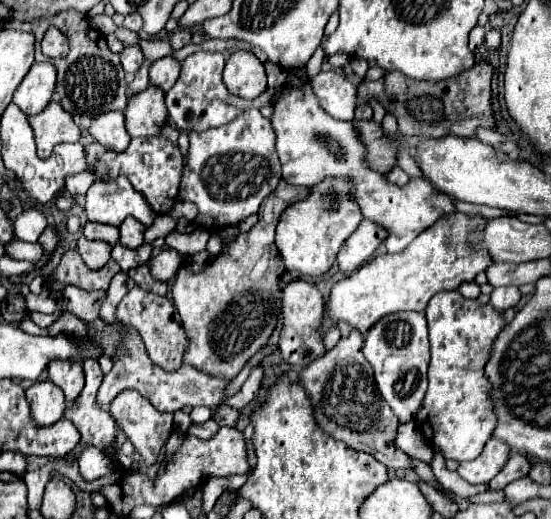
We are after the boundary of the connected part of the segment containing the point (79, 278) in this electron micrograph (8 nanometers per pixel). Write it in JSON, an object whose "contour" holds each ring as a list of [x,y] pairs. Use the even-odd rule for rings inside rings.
{"contour":[[[65,251],[61,261],[55,267],[47,269],[45,275],[49,275],[55,281],[55,285],[51,285],[53,291],[61,291],[65,285],[75,285],[83,291],[105,291],[113,275],[119,271],[121,267],[113,259],[103,269],[91,271],[87,269],[77,251]]]}

